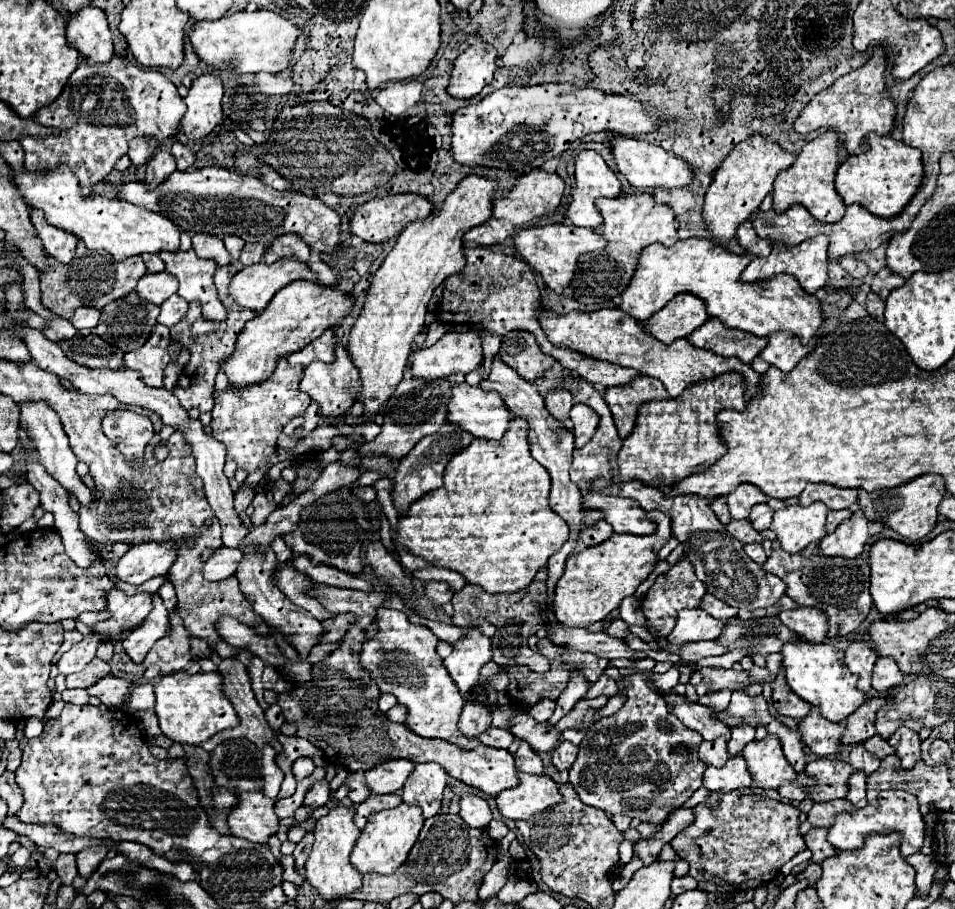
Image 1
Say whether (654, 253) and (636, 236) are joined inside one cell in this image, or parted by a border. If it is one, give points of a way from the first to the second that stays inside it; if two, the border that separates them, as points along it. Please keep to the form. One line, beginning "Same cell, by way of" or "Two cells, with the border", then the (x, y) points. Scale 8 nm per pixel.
Two cells, with the border (620, 296), (631, 281), (643, 248), (655, 242), (671, 247), (680, 240)

